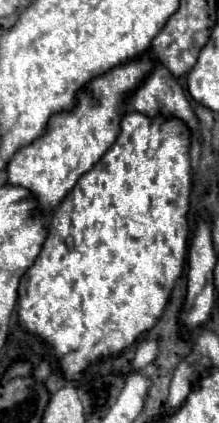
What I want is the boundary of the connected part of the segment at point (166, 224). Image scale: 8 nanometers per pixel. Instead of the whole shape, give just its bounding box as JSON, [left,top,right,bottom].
[19,112,191,380]

